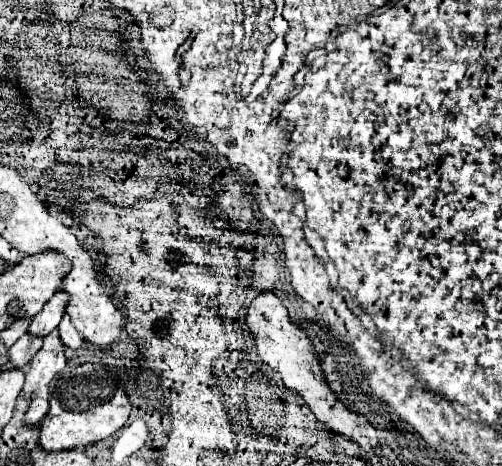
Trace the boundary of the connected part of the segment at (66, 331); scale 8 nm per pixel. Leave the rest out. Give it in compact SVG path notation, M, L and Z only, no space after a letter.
M65 315L65 317L61 319L61 323L59 323L59 333L61 333L61 341L63 341L65 347L69 347L69 349L79 349L79 347L83 345L83 337L81 337L81 333L73 327L69 315Z

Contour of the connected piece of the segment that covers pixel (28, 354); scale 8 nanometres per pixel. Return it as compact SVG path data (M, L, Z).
M23 335L23 337L9 349L11 363L13 363L17 369L23 369L23 367L33 359L33 355L41 349L41 343L43 343L43 339L37 339L37 337L31 337L31 335Z

